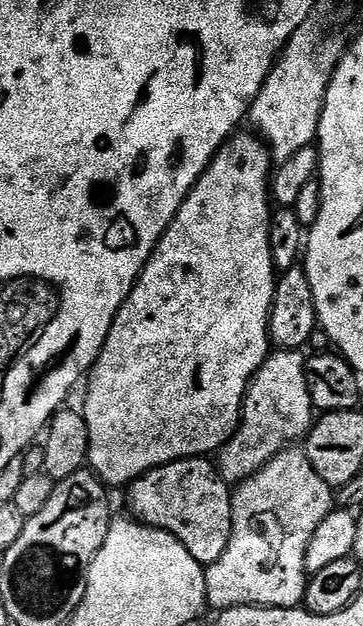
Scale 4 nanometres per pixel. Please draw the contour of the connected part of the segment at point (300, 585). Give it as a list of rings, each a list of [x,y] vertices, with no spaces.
[[[282,454],[270,461],[261,472],[237,485],[233,493],[234,534],[226,553],[218,559],[216,571],[208,584],[208,604],[211,609],[225,610],[249,606],[252,608],[296,608],[306,599],[308,573],[306,554],[316,530],[336,508],[336,492],[314,472],[305,455]]]

